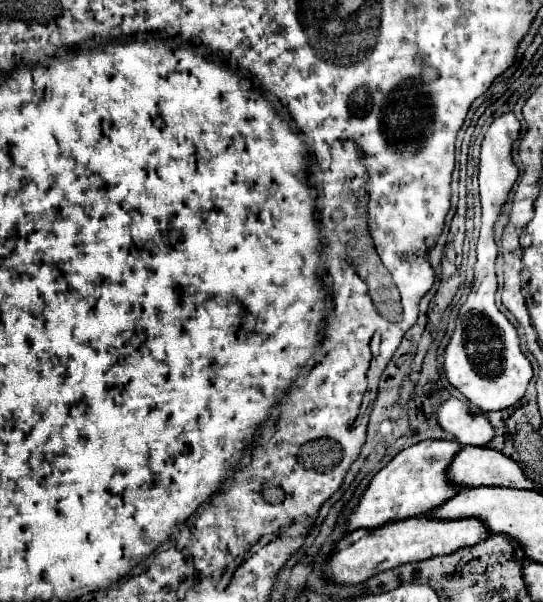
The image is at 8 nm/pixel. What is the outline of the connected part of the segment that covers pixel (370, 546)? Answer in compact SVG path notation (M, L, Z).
M408 517L402 521L388 521L376 529L356 529L346 539L342 539L334 555L326 565L326 577L338 585L356 585L372 575L394 569L402 563L424 561L436 555L450 555L462 547L476 545L490 537L490 531L484 521L476 517L464 519L434 519L434 517Z

